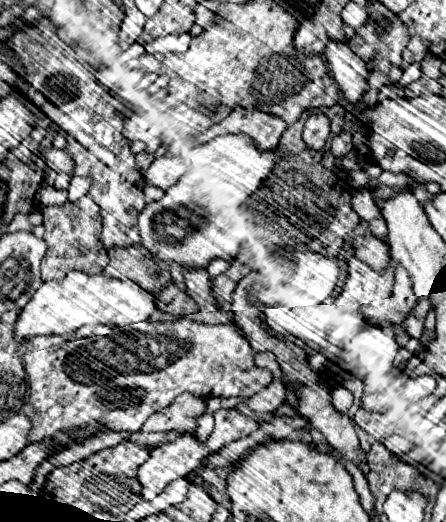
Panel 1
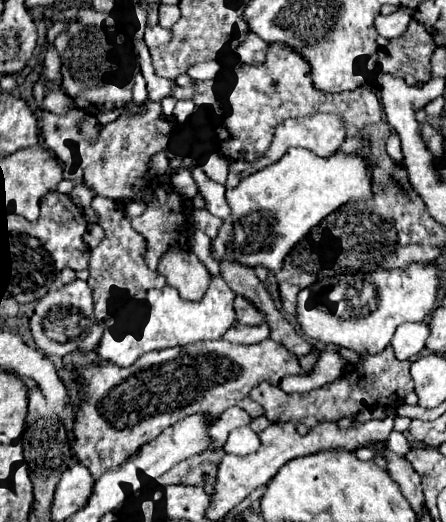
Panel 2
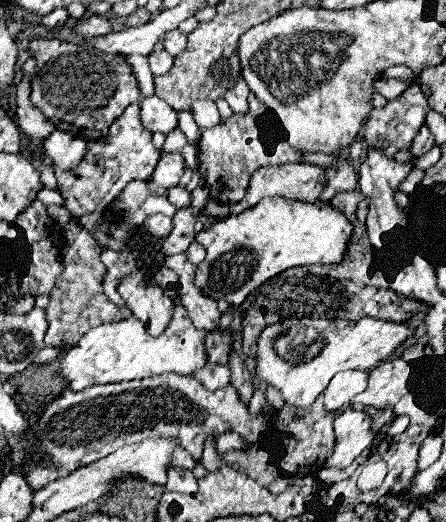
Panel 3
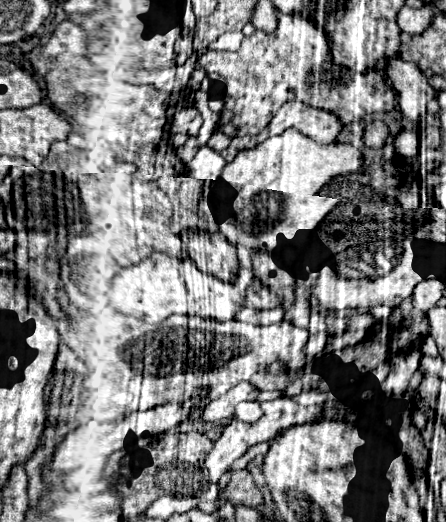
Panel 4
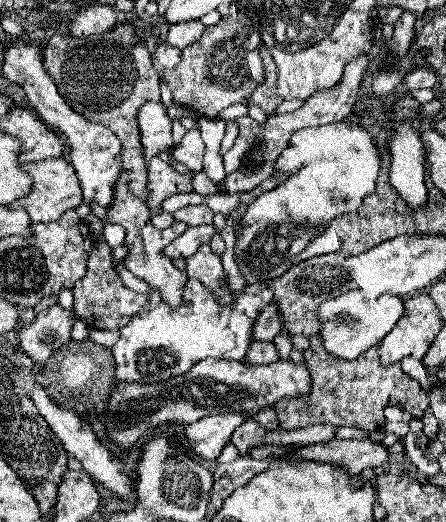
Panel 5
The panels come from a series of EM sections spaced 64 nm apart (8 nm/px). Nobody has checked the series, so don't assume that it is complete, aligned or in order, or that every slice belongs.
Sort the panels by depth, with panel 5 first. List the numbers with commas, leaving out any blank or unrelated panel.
5, 3, 2, 4, 1

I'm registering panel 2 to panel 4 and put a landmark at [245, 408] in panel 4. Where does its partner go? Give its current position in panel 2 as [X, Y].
[236, 442]

